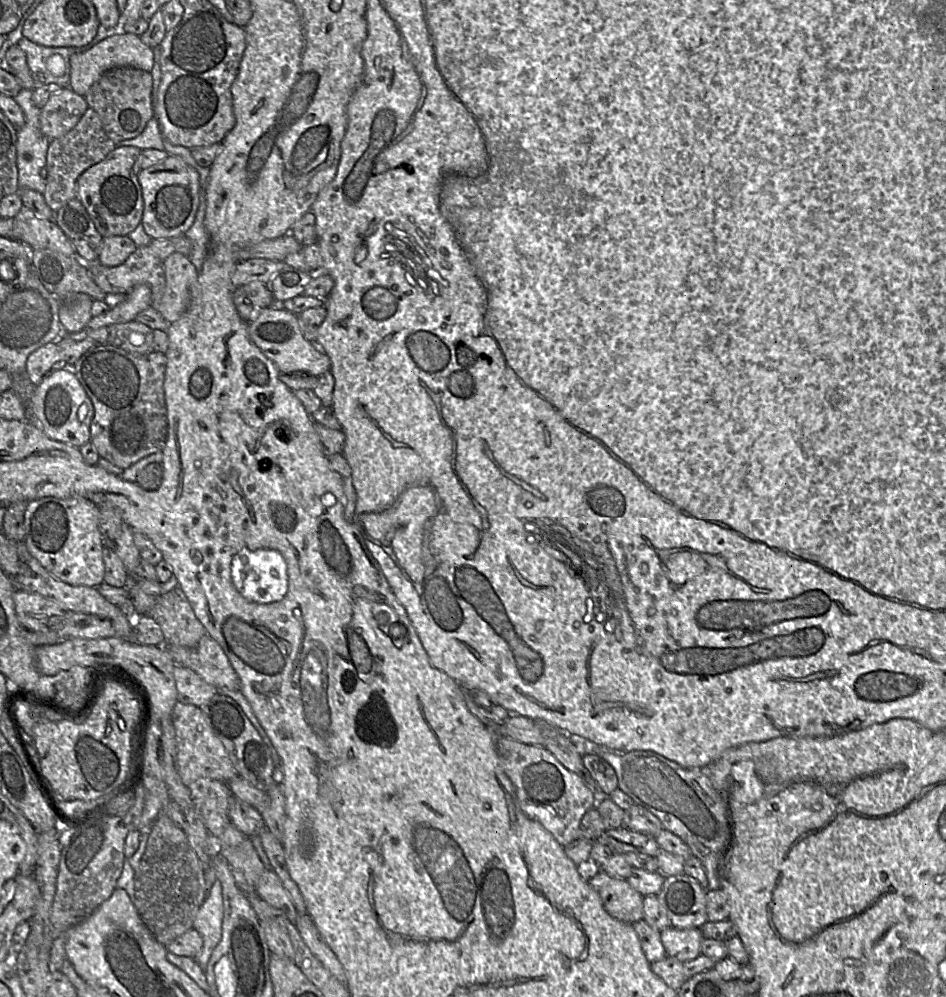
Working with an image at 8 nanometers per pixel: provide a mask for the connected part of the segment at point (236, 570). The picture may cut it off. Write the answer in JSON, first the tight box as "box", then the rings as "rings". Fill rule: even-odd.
{"box":[232,549,288,603],"rings":[[[274,549],[242,550],[232,560],[232,580],[240,594],[249,601],[273,603],[288,591],[287,564]]]}

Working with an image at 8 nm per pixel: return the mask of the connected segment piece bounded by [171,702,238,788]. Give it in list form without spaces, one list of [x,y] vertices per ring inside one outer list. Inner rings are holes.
[[[177,702],[171,720],[176,735],[177,769],[185,786],[189,788],[199,778],[228,782],[238,775],[224,745],[214,734],[198,706]]]

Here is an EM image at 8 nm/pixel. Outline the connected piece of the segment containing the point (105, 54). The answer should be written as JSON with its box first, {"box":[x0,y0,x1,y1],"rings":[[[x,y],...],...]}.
{"box":[69,29,153,96],"rings":[[[118,29],[89,50],[71,55],[69,88],[76,94],[85,96],[91,86],[108,70],[117,67],[133,67],[151,72],[153,66],[153,48],[146,45],[138,35]]]}

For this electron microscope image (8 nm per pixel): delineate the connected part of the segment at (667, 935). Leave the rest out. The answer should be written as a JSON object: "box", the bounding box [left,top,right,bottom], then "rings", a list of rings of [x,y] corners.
{"box":[660,926,704,962],"rings":[[[670,926],[660,931],[660,934],[668,957],[684,962],[701,955],[704,937],[699,928],[679,929]]]}

